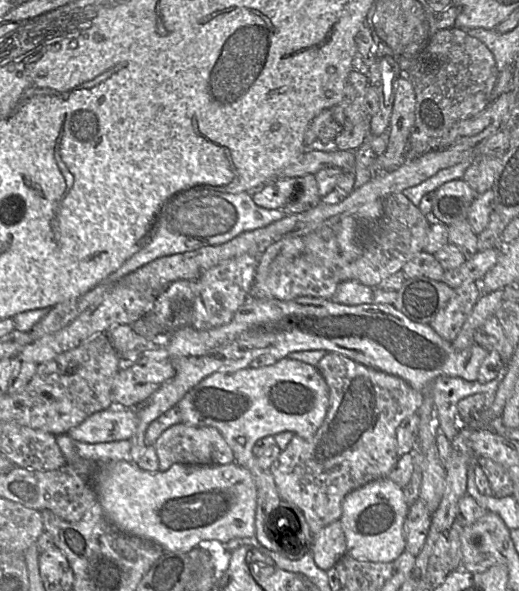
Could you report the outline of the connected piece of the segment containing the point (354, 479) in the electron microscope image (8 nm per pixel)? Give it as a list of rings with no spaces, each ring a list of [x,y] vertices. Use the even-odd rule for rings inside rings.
[[[328,352],[318,362],[317,369],[323,376],[329,390],[329,407],[326,417],[313,437],[309,439],[304,439],[298,435],[294,435],[286,449],[281,451],[279,456],[276,458],[276,460],[274,460],[274,462],[268,469],[273,476],[280,497],[282,498],[282,500],[296,506],[302,512],[307,524],[310,527],[312,536],[318,533],[322,528],[329,525],[330,523],[340,520],[342,514],[342,502],[347,494],[369,482],[388,476],[388,474],[399,459],[399,455],[397,453],[396,430],[404,419],[412,414],[417,413],[418,409],[421,407],[424,401],[424,393],[415,390],[405,380],[397,376],[367,367],[335,352]]]

